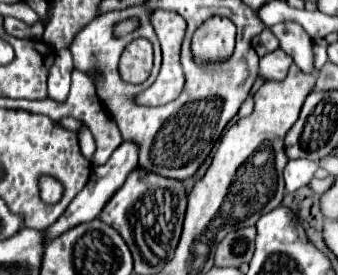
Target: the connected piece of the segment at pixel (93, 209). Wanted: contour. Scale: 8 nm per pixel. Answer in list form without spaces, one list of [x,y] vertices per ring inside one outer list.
[[[124,141],[104,165],[94,166],[85,189],[79,191],[73,201],[69,203],[69,207],[65,209],[65,213],[51,227],[45,229],[45,241],[51,241],[51,239],[63,235],[63,231],[69,231],[71,227],[75,227],[79,223],[87,223],[87,221],[95,219],[101,213],[101,209],[105,207],[105,203],[111,199],[111,195],[121,187],[121,183],[125,183],[131,169],[137,167],[138,153],[139,147],[135,147],[135,143]]]

